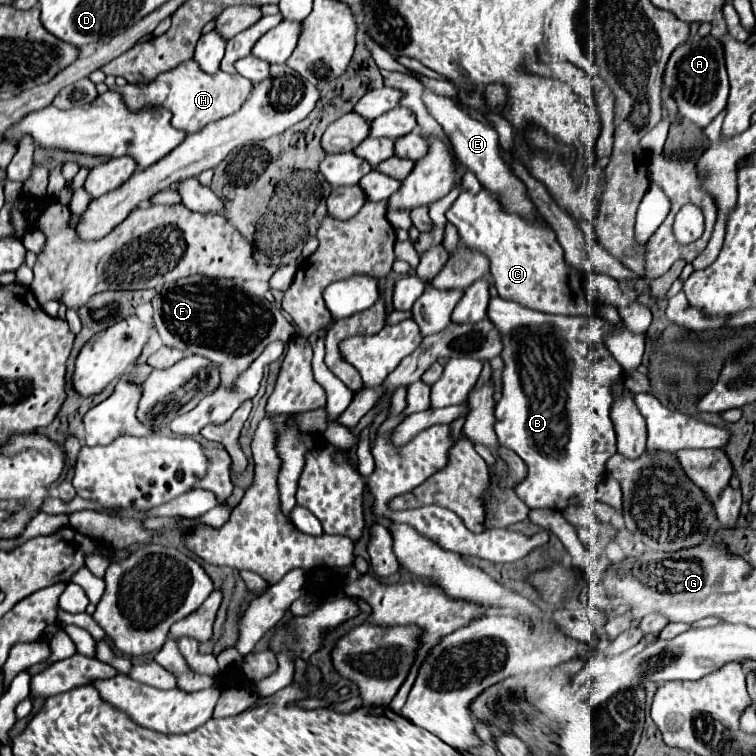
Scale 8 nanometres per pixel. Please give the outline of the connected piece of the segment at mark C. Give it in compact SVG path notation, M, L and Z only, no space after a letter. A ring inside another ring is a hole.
M468 171L462 177L462 191L458 199L446 211L446 219L458 229L464 247L482 251L490 259L490 277L502 299L516 301L542 313L580 315L570 285L574 269L566 263L564 251L552 229L544 229L542 223L538 225L518 215L504 213L500 203Z

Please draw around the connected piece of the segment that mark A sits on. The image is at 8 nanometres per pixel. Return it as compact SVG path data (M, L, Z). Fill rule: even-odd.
M706 35L698 43L678 45L664 69L664 85L668 85L682 117L692 119L698 127L706 127L724 107L728 99L728 73L724 65L724 45L714 45L714 37Z

